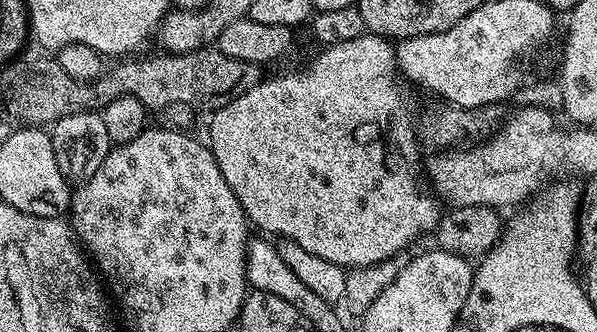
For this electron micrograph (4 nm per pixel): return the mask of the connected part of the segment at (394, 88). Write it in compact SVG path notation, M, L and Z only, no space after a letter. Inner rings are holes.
M365 33L362 37L354 37L354 41L342 41L342 45L324 47L321 52L305 71L288 71L285 75L274 76L273 79L261 78L260 83L254 85L254 89L242 93L242 97L234 97L234 101L222 105L222 109L211 112L212 124L208 127L206 139L218 161L218 169L222 169L226 185L230 185L234 197L238 197L249 220L255 226L257 223L262 230L269 231L264 233L294 241L302 245L306 253L314 253L314 257L323 257L325 261L334 261L334 265L345 269L378 265L387 259L397 258L404 253L400 251L406 250L427 231L428 234L435 232L440 224L442 207L437 196L429 193L426 187L424 192L424 187L420 184L422 167L421 164L420 167L416 164L416 147L411 143L414 115L413 112L412 115L408 112L408 95L404 92L405 84L398 74L395 46L382 35Z

